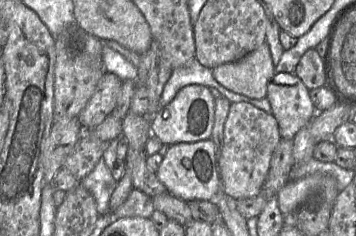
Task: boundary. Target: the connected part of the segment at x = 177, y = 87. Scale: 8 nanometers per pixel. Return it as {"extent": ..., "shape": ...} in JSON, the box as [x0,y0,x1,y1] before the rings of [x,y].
{"extent":[159,59,272,113],"shape":[[[196,59],[191,60],[185,66],[172,70],[163,88],[159,108],[163,108],[169,104],[181,89],[189,85],[201,85],[212,91],[218,91],[231,103],[246,102],[267,113],[271,113],[272,110],[270,102],[266,97],[261,99],[249,98],[232,92],[220,85],[214,79],[212,70],[201,65]]]}

